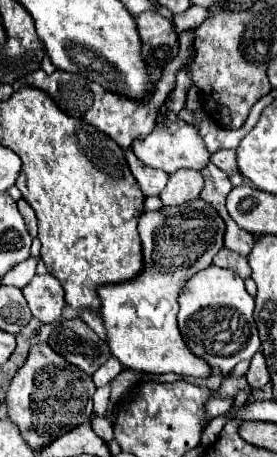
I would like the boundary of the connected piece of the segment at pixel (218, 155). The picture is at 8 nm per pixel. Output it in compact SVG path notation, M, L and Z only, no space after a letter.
M220 150L220 152L214 152L210 160L212 160L222 172L226 172L226 174L236 174L236 172L240 172L240 170L238 170L238 162L236 162L236 150Z

